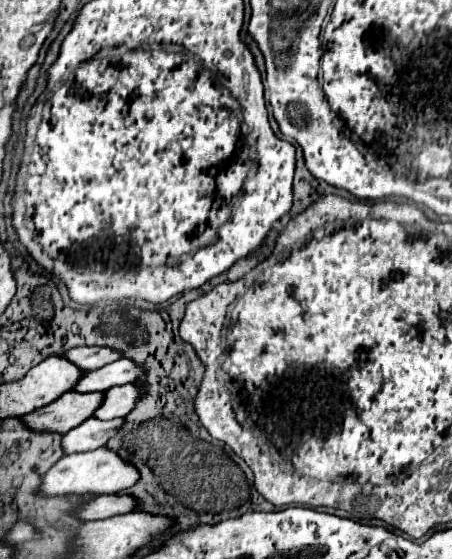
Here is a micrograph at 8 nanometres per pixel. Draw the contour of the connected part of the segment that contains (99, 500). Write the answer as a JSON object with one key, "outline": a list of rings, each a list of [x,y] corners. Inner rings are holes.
{"outline":[[[98,495],[78,513],[78,517],[84,519],[84,521],[108,519],[108,517],[114,517],[114,515],[130,513],[138,505],[140,505],[140,501],[134,495]]]}

